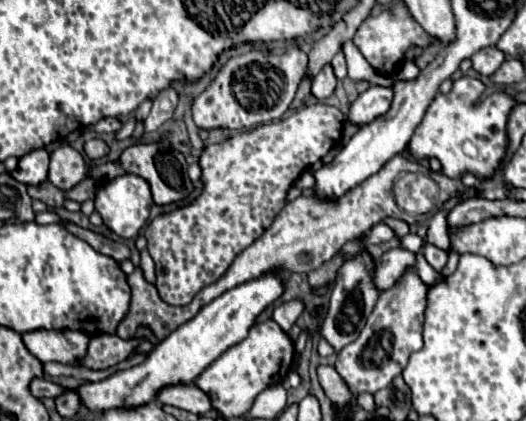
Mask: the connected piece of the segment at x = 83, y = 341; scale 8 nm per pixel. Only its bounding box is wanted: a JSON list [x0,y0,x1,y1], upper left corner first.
[22,328,88,364]

